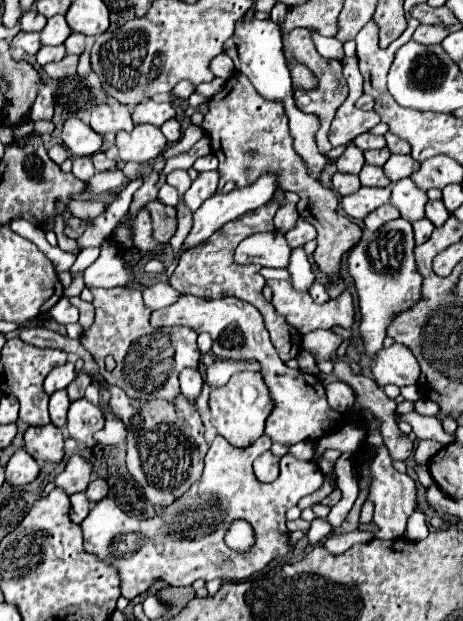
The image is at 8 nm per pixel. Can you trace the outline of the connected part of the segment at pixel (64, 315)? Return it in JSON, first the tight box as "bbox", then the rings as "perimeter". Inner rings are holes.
{"bbox":[49,296,79,324],"perimeter":[[[61,296],[59,302],[49,310],[49,316],[59,324],[71,324],[71,322],[77,322],[79,310],[69,304],[67,296]]]}

